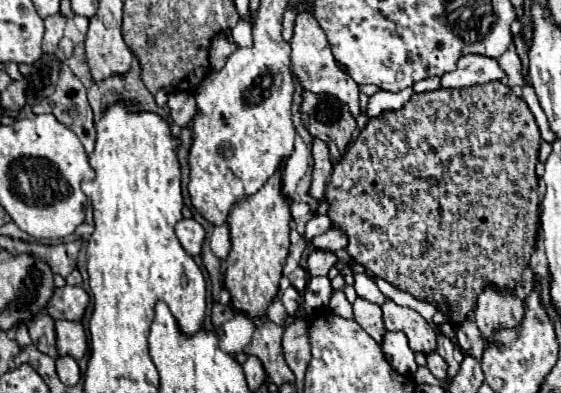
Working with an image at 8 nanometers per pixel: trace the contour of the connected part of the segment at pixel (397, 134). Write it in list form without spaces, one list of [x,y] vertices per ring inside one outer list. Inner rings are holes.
[[[498,80],[476,84],[462,90],[438,88],[434,92],[414,94],[402,110],[386,112],[378,118],[368,120],[366,128],[356,136],[354,144],[348,148],[344,160],[340,160],[340,164],[334,164],[332,184],[326,190],[326,202],[330,204],[328,216],[332,218],[336,228],[348,234],[350,244],[346,250],[356,262],[360,262],[366,268],[368,274],[380,276],[394,288],[410,292],[414,298],[434,304],[438,310],[444,310],[448,314],[454,326],[458,326],[472,312],[472,304],[476,304],[476,292],[484,288],[484,280],[492,280],[492,284],[504,284],[504,288],[514,290],[514,286],[522,278],[522,270],[530,262],[536,242],[536,228],[540,222],[538,176],[534,172],[538,164],[538,148],[540,148],[540,130],[528,104]]]

